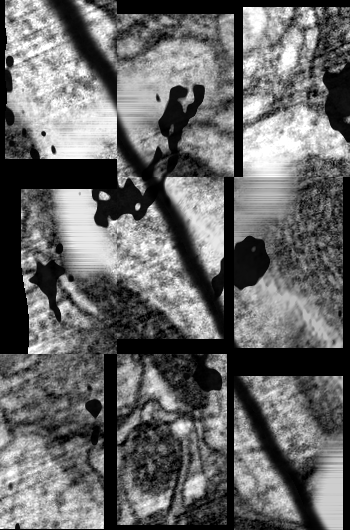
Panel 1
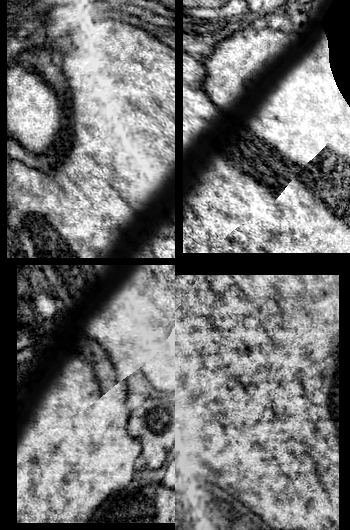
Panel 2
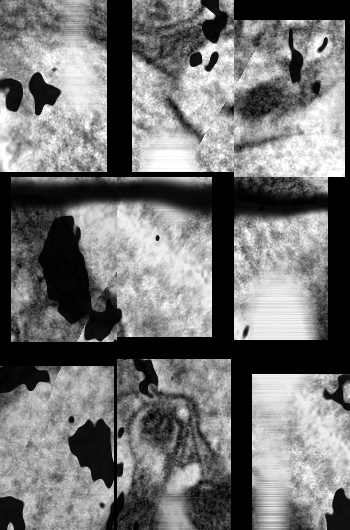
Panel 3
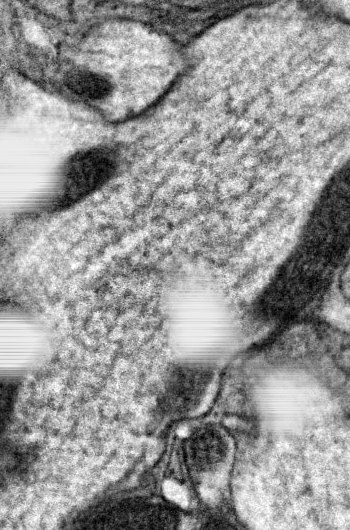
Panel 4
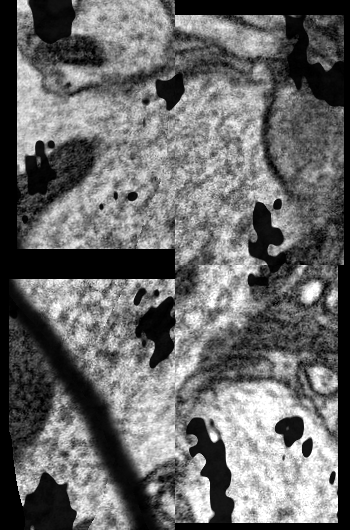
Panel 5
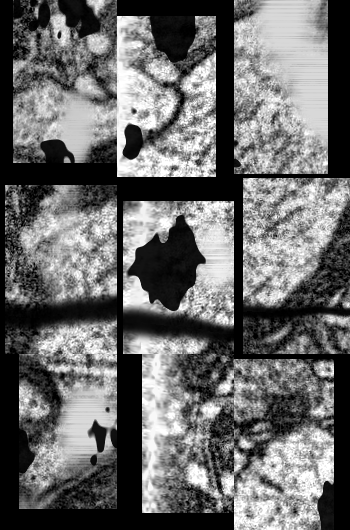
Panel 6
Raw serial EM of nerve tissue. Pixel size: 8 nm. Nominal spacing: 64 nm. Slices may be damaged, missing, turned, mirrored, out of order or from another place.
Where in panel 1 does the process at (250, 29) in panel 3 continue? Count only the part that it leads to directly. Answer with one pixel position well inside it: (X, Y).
(247, 20)

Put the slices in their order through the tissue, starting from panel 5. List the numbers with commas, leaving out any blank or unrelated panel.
5, 2, 3, 4, 6, 1

